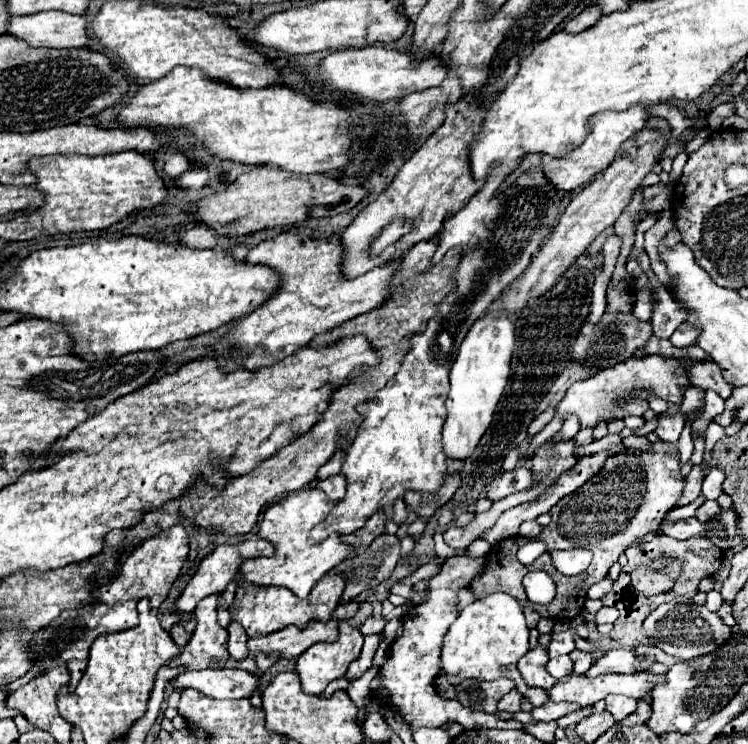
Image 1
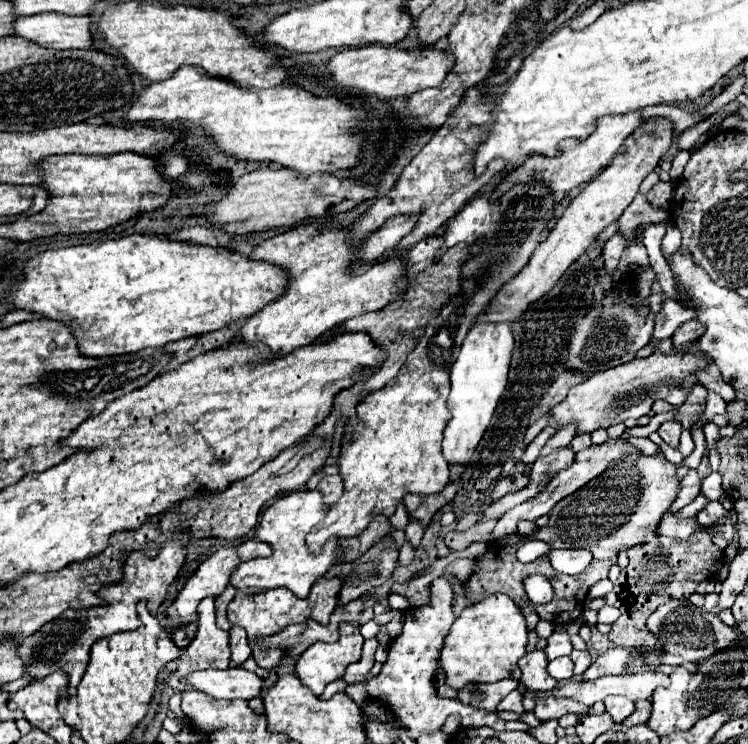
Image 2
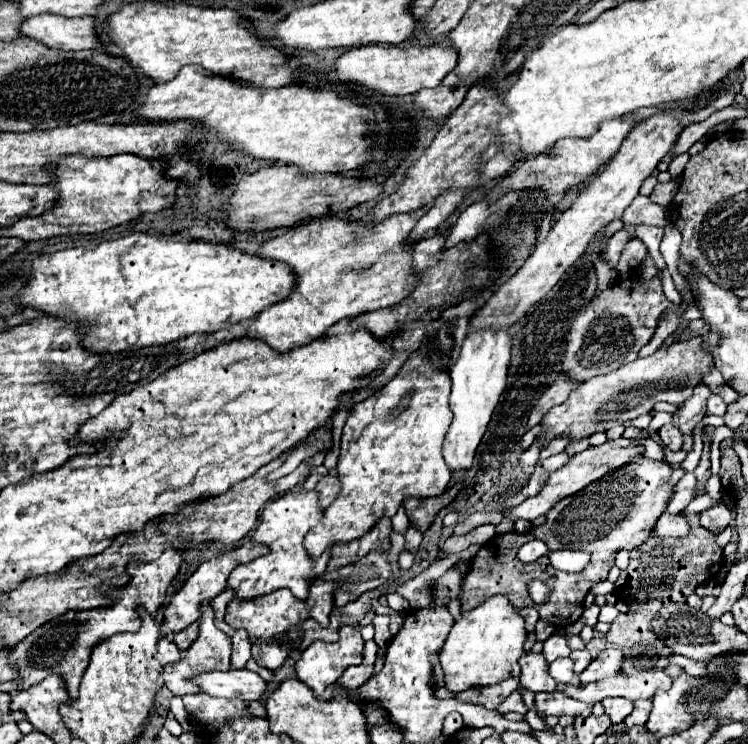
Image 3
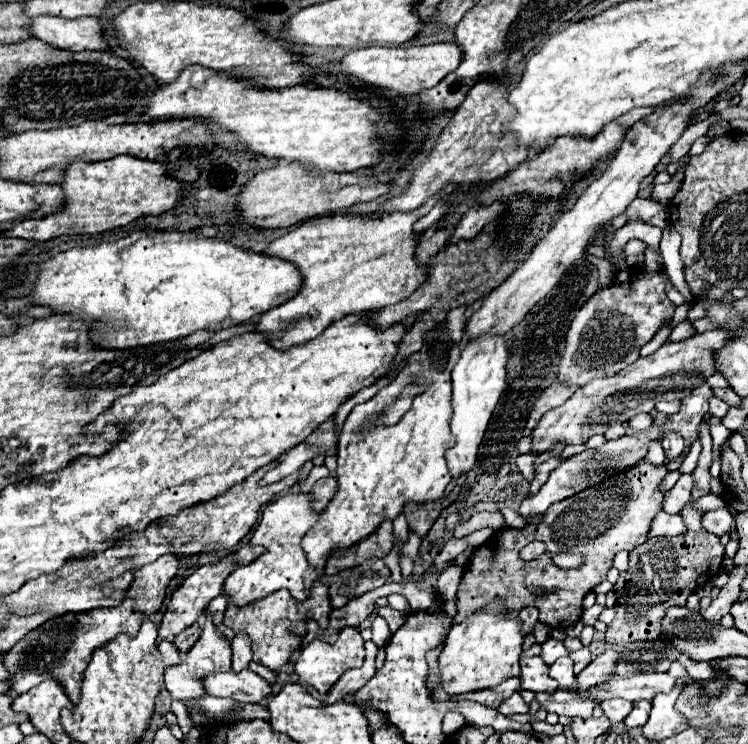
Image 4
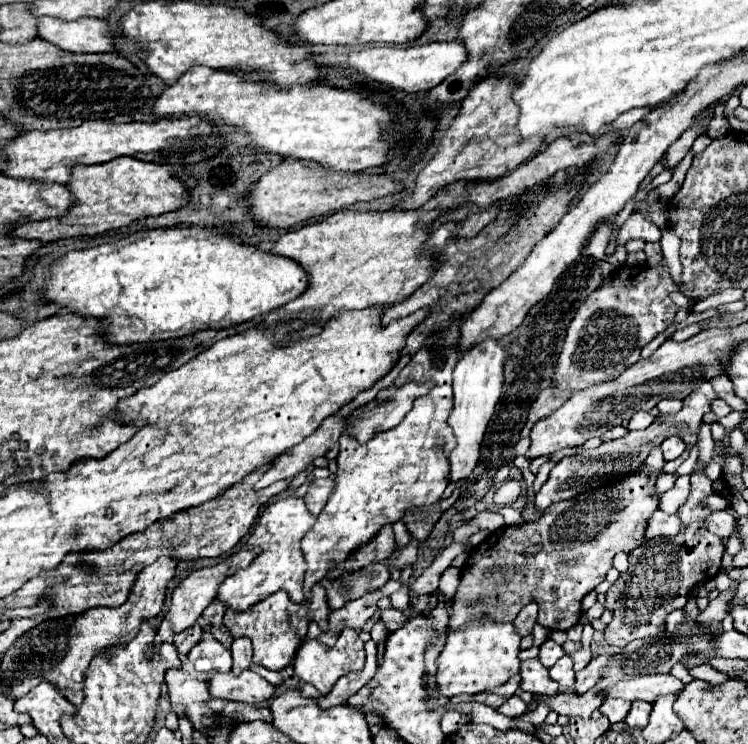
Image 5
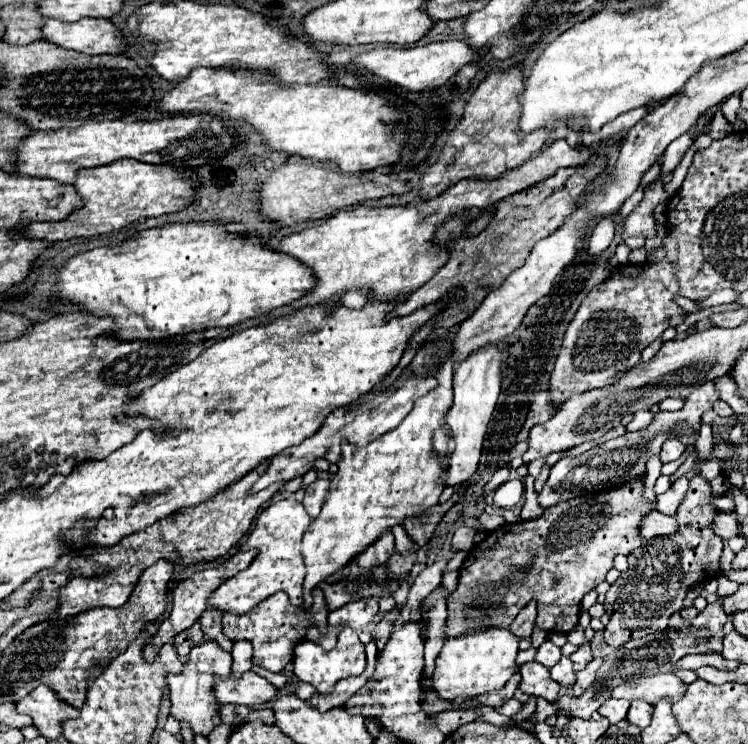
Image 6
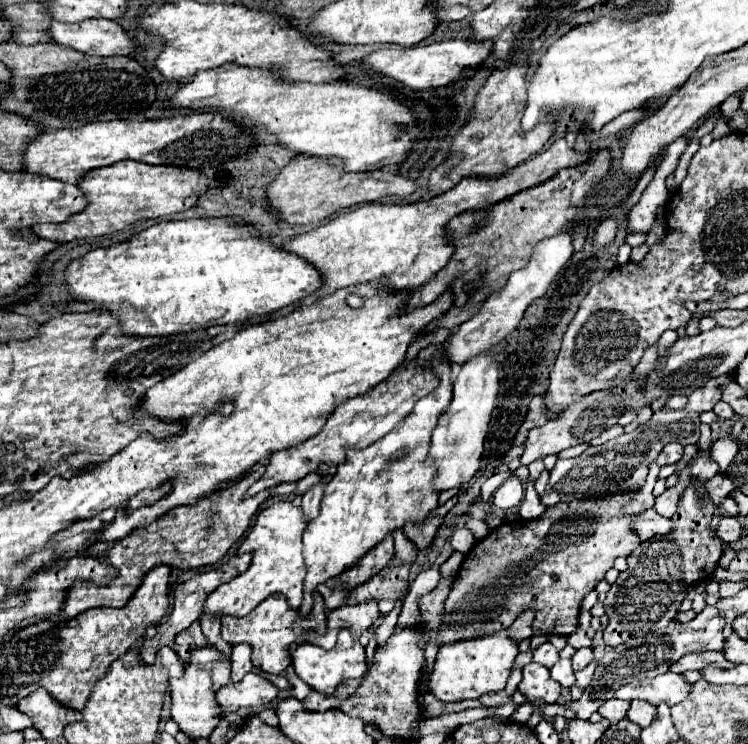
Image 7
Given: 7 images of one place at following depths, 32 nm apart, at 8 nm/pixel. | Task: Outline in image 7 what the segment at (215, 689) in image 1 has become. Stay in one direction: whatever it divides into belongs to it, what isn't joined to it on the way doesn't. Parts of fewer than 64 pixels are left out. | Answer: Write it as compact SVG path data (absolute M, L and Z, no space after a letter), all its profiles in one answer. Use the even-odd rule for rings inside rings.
M248 672L238 684L232 684L232 682L226 684L216 694L222 713L236 712L238 708L266 706L276 696L278 696L278 688L254 672Z

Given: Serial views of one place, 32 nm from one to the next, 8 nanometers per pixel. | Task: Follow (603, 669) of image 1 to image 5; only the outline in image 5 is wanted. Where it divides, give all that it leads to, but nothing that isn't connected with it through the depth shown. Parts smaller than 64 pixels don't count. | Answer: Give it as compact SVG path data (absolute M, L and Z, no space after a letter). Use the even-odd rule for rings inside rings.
M610 654L598 656L584 670L576 672L576 688L574 688L576 694L584 694L588 688L592 688L592 684L596 684L596 680L600 680L600 670L604 668L604 664L608 664L608 658Z

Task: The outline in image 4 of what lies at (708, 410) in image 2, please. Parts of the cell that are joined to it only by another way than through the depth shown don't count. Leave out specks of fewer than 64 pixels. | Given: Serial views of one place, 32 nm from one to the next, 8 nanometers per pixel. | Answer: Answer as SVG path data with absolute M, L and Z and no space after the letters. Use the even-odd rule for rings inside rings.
M716 396L710 400L710 414L712 414L712 416L722 418L722 416L726 416L728 410L730 410L730 406L728 406L724 400L720 400L720 398L716 398Z

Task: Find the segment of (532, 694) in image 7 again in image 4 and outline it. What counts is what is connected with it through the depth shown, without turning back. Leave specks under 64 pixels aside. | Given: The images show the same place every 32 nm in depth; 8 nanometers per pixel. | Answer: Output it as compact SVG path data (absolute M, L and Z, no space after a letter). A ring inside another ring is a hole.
M538 656L522 658L520 668L522 668L522 672L520 672L522 690L530 690L534 694L538 694L538 692L552 694L552 692L558 690L556 680L552 680L548 676L548 666Z

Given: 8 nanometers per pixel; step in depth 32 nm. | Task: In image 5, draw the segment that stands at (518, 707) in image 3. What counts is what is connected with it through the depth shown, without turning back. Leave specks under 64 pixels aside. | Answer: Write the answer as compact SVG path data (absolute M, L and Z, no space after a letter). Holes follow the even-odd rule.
M512 696L512 698L508 698L508 700L498 708L498 712L504 714L504 716L514 718L514 716L520 716L520 714L526 712L526 704L524 704L518 696Z

